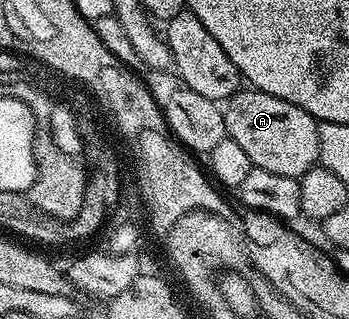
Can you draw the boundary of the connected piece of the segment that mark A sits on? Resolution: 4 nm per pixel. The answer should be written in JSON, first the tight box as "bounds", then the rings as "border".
{"bounds":[223,89,320,179],"border":[[[241,89],[229,99],[223,112],[226,137],[241,146],[252,166],[295,179],[317,166],[320,160],[319,122],[300,106],[273,94]]]}

